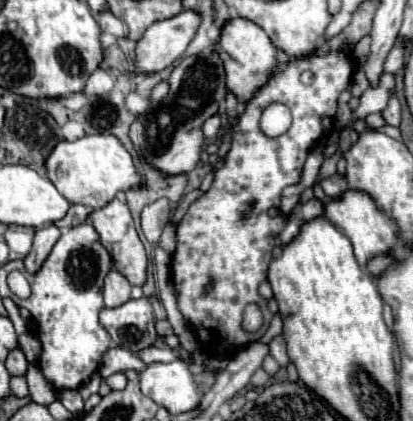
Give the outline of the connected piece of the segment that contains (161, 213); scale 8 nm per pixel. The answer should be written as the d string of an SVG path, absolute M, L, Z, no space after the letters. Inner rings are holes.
M159 198L157 202L153 202L153 204L143 208L141 228L143 228L145 238L151 244L157 244L165 224L169 222L169 216L171 216L171 208L169 208L169 200L167 198Z

